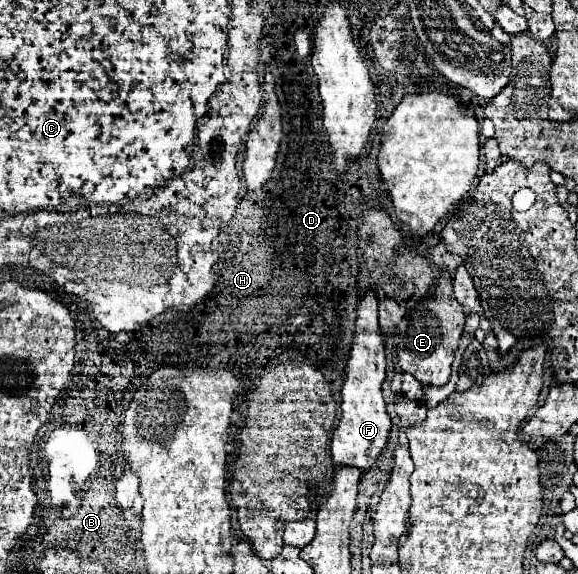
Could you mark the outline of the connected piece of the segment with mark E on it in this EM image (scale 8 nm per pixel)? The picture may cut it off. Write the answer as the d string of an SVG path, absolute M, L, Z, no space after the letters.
M441 273L441 279L431 291L425 301L411 299L407 303L407 313L397 325L397 363L401 371L411 373L415 379L419 379L423 385L443 385L449 381L451 375L451 363L459 345L459 337L463 335L465 327L465 315L461 311L459 301L453 295L453 283L449 273Z

